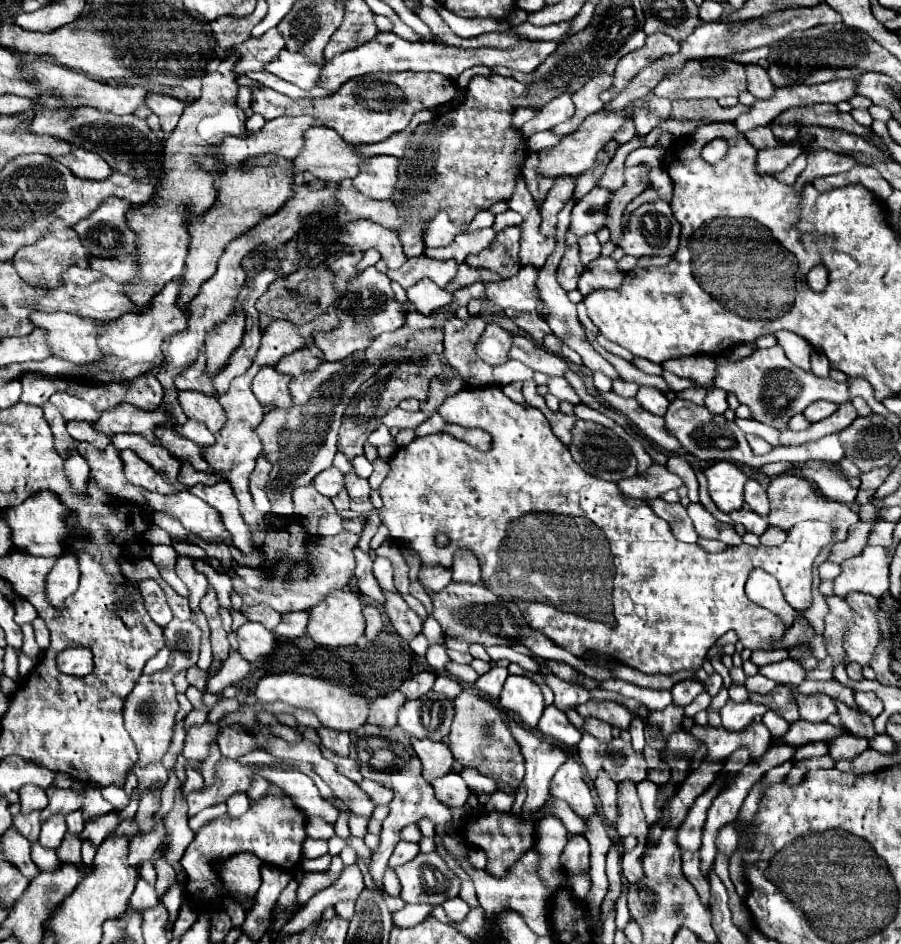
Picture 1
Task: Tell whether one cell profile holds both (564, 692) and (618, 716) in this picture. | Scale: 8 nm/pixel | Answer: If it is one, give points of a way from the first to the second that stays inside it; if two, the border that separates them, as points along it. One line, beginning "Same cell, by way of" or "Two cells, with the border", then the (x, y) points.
Two cells, with the border (576, 709), (579, 705), (587, 703), (591, 699), (614, 701), (624, 705), (634, 716)

